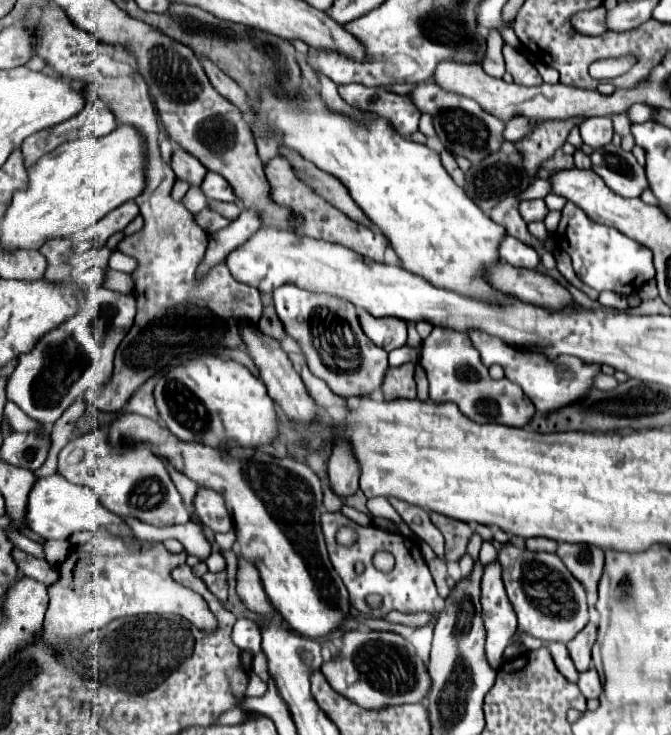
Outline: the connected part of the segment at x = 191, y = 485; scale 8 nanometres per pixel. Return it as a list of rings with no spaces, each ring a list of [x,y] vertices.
[[[168,467],[168,471],[170,471],[170,477],[172,477],[172,481],[174,481],[174,485],[176,485],[178,493],[182,495],[184,505],[192,505],[194,495],[196,495],[196,491],[198,491],[196,483],[194,483],[194,481],[190,481],[186,475],[178,473],[174,467]]]

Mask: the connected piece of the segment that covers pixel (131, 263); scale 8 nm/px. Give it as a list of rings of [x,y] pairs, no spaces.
[[[114,251],[112,257],[110,257],[110,263],[108,263],[110,269],[116,269],[116,271],[124,271],[124,273],[130,273],[136,269],[136,259],[120,253],[120,251]]]

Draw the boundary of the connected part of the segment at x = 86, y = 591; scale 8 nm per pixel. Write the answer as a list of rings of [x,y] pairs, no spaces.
[[[98,529],[90,543],[76,547],[76,551],[68,555],[68,559],[60,565],[60,579],[48,587],[50,607],[44,621],[44,641],[48,645],[62,645],[70,639],[84,637],[90,629],[100,629],[118,617],[140,613],[180,615],[194,627],[200,627],[200,631],[214,633],[218,623],[206,601],[170,577],[170,571],[185,563],[186,556],[185,551],[166,551],[162,543],[144,551],[132,551],[120,537]]]

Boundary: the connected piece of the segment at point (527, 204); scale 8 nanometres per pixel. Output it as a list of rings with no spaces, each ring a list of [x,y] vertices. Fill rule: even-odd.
[[[532,199],[532,201],[522,201],[520,203],[520,215],[526,223],[544,221],[546,213],[548,213],[548,207],[546,207],[544,199]]]

